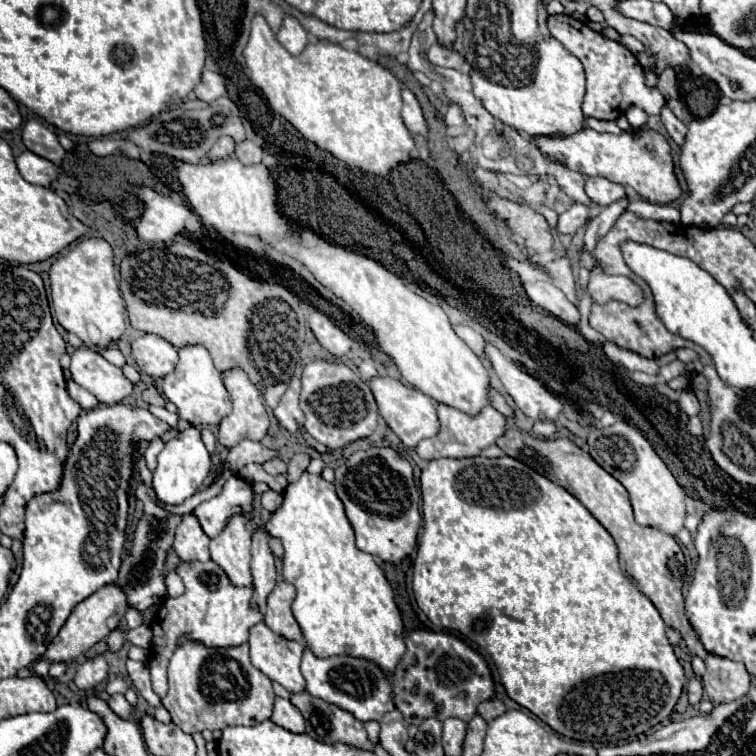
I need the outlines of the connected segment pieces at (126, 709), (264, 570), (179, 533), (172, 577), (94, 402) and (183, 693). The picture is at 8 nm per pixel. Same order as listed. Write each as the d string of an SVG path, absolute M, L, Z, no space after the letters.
M112 695L108 701L112 701L110 703L110 707L112 707L112 711L118 715L118 717L124 717L124 719L130 719L132 717L132 705L124 699L124 695Z
M258 527L252 535L252 577L254 577L254 605L264 607L266 597L276 585L276 563L270 549L270 535Z
M182 515L180 525L176 527L176 539L174 539L174 551L182 561L198 559L198 561L208 561L208 535L200 529L200 523L196 521L194 515Z
M170 571L166 576L165 584L167 587L168 597L178 597L185 591L185 587L176 571Z
M72 379L68 381L68 393L70 393L70 397L72 399L76 399L78 403L80 403L80 407L82 409L94 409L94 407L98 407L100 403L98 403L98 399L90 393L90 391L86 391L84 387L80 387L78 383L74 383Z
M188 635L180 637L170 659L168 685L162 705L172 715L172 723L186 733L258 725L270 719L276 697L270 679L250 663L246 643L240 647L206 647Z

